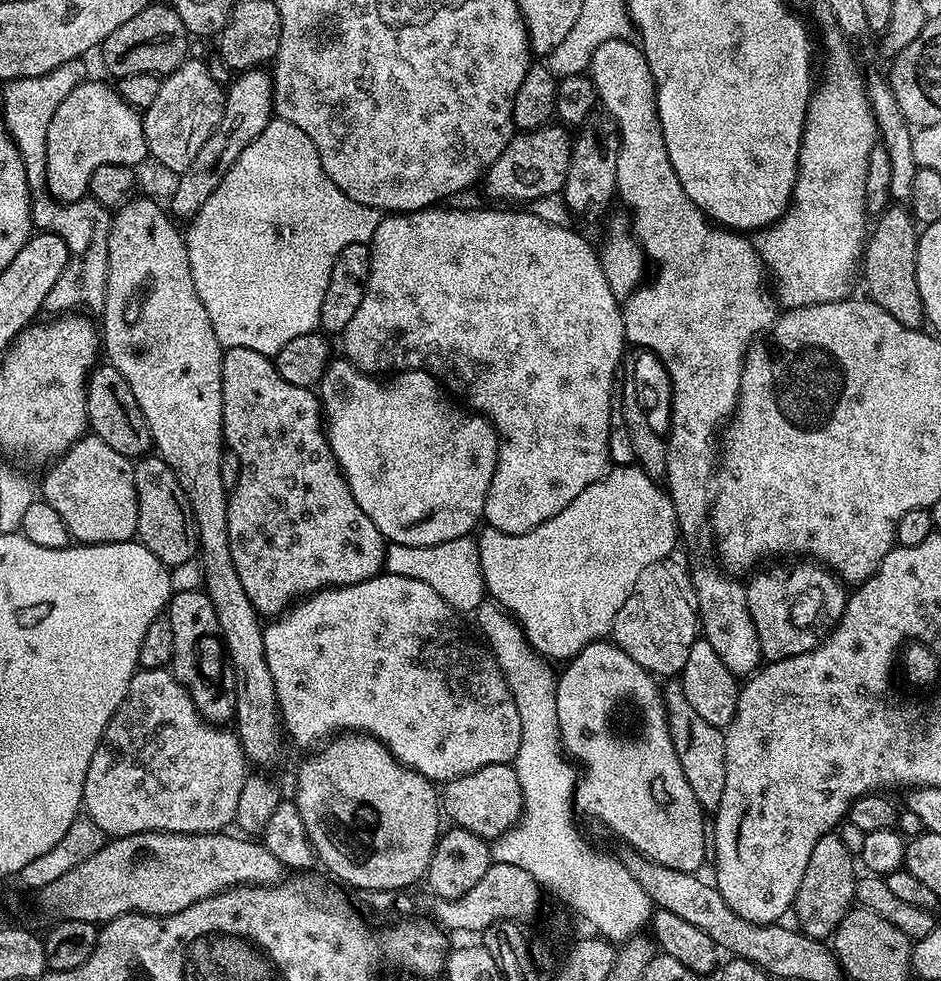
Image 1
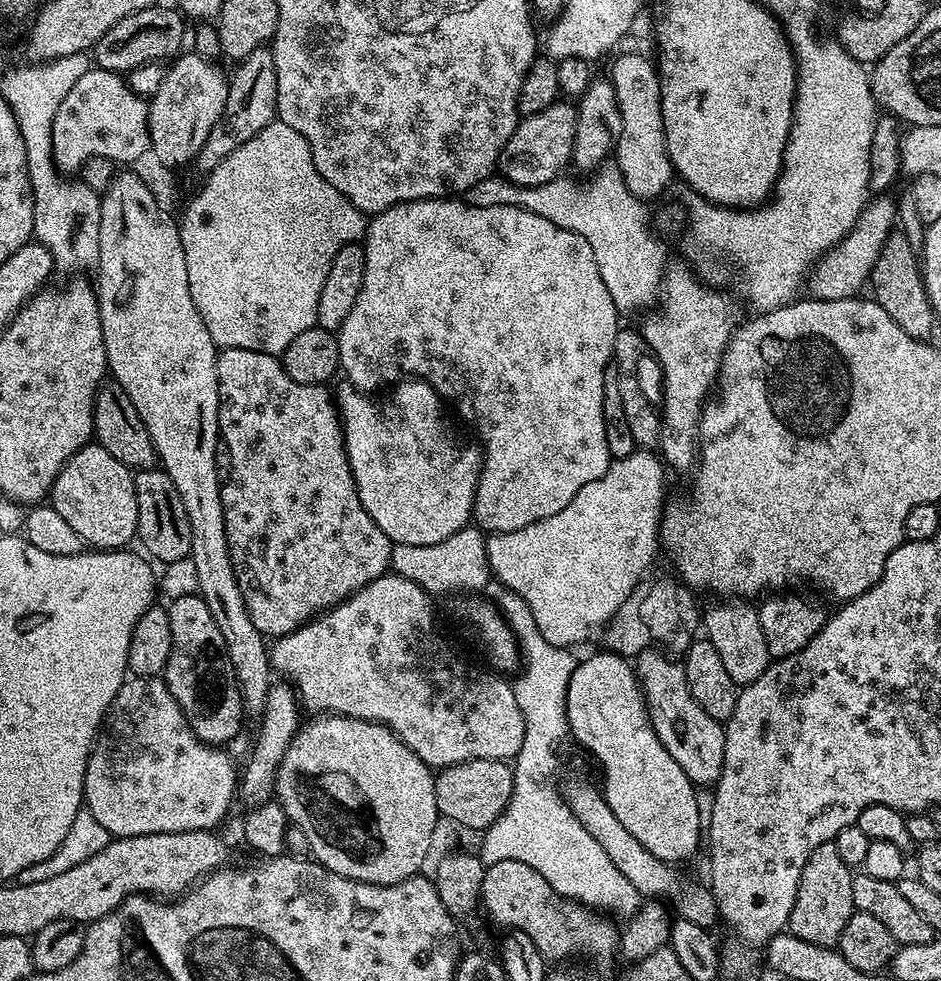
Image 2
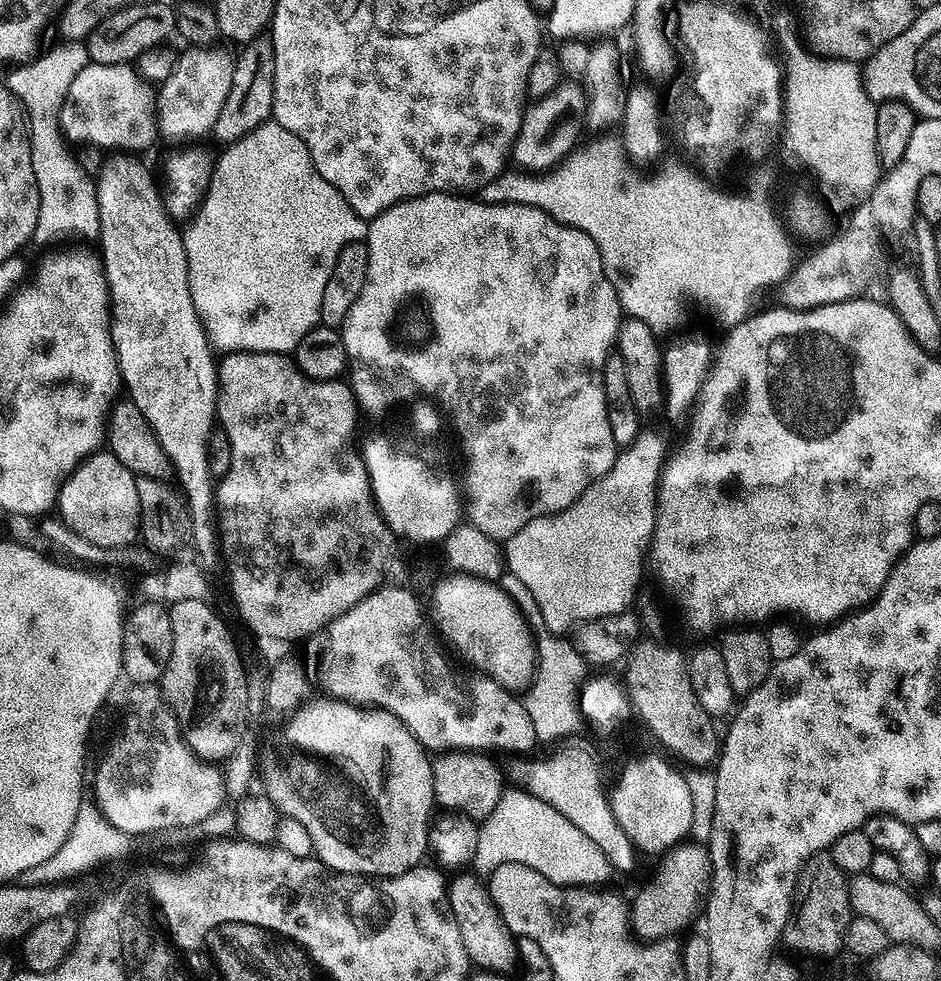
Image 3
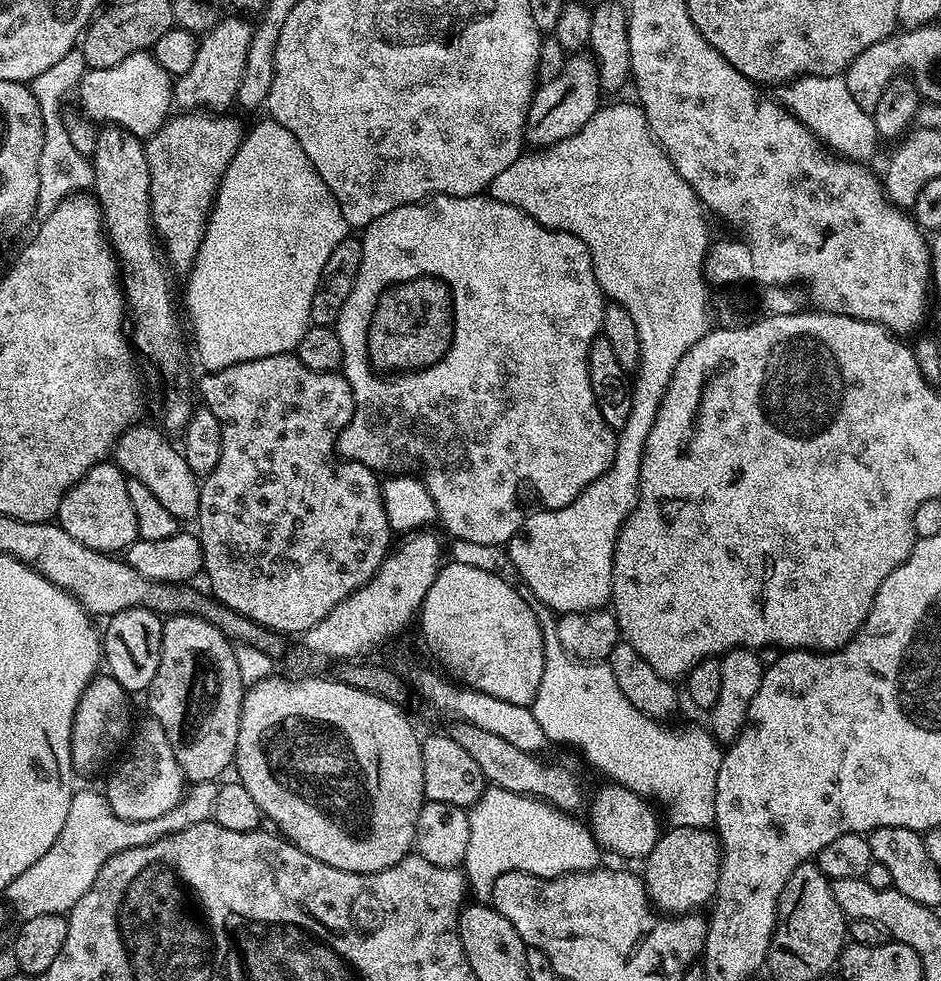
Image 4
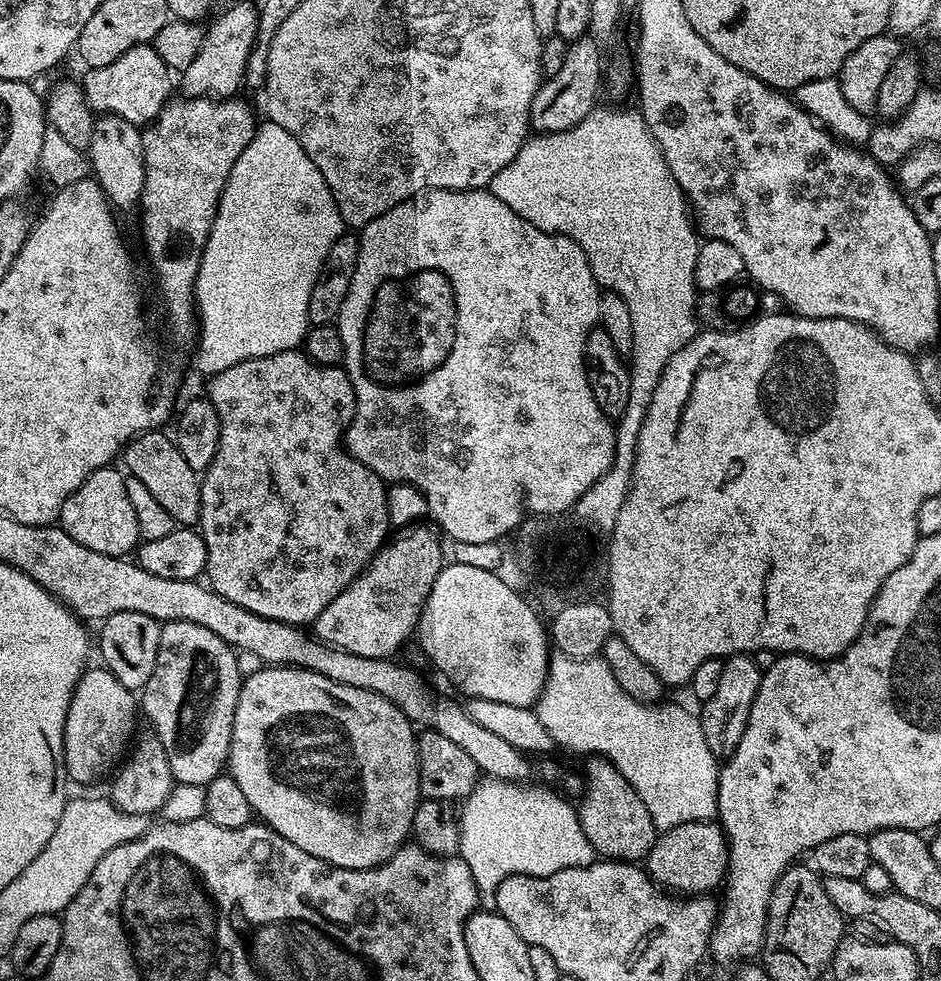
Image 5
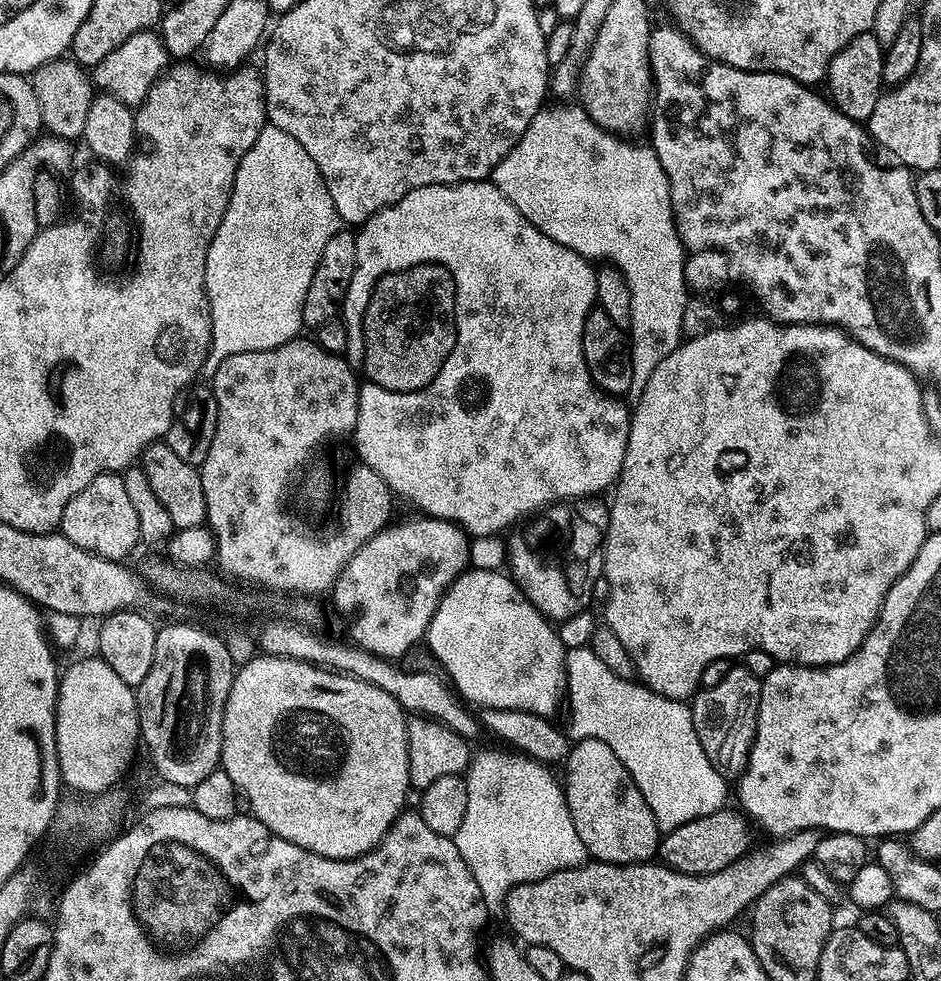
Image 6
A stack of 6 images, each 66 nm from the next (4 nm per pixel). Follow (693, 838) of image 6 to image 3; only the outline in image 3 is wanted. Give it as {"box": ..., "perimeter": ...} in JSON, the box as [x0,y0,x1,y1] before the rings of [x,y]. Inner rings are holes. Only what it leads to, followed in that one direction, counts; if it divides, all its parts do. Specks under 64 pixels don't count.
{"box":[630,842,712,941],"perimeter":[[[680,842],[659,857],[656,873],[630,900],[630,919],[635,935],[641,941],[675,937],[692,919],[702,912],[702,901],[707,897],[712,882],[712,856],[703,843]]]}

